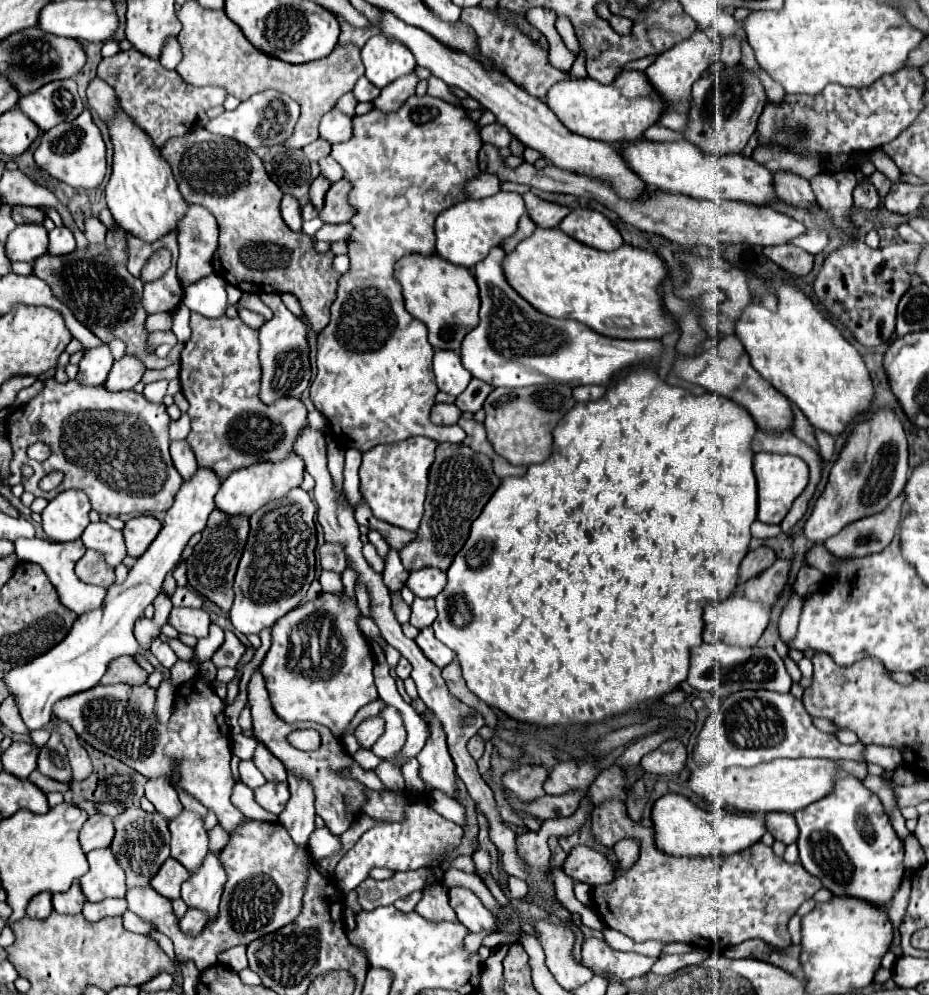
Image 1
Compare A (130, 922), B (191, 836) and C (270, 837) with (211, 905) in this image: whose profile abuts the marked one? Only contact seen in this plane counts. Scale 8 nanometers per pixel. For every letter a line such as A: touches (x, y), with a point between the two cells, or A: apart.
A: apart
B: touches (200, 864)
C: touches (223, 887)

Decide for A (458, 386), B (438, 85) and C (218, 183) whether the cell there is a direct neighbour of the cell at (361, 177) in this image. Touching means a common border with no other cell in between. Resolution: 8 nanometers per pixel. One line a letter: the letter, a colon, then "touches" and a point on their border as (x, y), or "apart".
A: touches (433, 372)
B: touches (442, 99)
C: touches (330, 305)

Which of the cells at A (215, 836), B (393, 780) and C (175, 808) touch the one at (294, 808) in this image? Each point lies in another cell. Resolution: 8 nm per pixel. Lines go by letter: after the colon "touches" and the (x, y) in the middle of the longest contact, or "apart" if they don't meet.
A: apart
B: apart
C: apart

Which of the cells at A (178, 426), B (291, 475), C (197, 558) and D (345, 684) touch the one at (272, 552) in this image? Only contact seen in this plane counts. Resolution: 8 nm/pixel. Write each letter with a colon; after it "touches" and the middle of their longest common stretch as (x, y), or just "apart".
A: apart
B: touches (273, 499)
C: touches (238, 564)
D: touches (282, 616)

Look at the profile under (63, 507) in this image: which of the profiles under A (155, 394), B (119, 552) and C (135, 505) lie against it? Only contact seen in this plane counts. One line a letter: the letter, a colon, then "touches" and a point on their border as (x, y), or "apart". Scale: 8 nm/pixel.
A: apart
B: touches (84, 530)
C: touches (76, 489)

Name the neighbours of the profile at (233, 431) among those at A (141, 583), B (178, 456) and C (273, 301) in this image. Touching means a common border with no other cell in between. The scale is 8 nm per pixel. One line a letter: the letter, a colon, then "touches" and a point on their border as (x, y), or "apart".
A: touches (211, 470)
B: touches (192, 451)
C: touches (261, 377)

